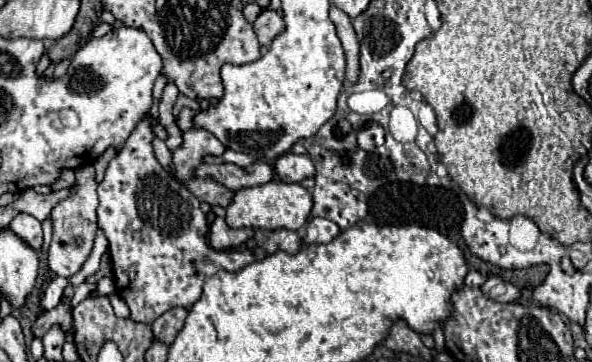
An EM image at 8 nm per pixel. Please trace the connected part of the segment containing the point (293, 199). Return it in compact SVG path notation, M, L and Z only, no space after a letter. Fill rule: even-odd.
M270 181L266 185L236 191L234 203L230 203L230 207L226 207L226 223L234 229L252 227L252 229L268 229L268 231L274 231L274 229L298 231L302 225L306 225L312 205L314 205L314 201L302 185Z

